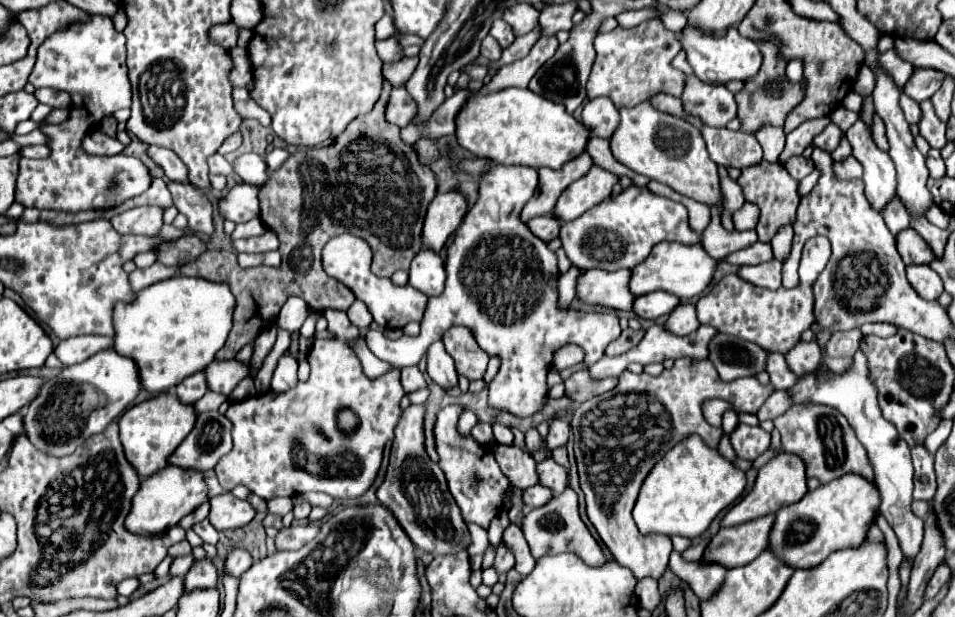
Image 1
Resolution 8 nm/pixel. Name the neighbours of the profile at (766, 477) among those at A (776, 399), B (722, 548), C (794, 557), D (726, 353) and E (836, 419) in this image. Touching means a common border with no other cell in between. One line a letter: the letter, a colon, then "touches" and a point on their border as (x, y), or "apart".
A: apart
B: touches (748, 520)
C: touches (792, 502)
D: apart
E: touches (801, 458)

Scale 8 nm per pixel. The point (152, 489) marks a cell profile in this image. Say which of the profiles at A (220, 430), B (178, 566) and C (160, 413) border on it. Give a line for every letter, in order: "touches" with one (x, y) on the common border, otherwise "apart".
A: touches (184, 468)
B: apart
C: touches (155, 471)

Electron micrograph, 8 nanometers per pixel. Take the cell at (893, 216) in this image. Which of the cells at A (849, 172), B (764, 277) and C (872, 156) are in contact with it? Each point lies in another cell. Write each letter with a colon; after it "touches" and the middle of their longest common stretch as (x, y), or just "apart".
A: apart
B: apart
C: touches (888, 204)

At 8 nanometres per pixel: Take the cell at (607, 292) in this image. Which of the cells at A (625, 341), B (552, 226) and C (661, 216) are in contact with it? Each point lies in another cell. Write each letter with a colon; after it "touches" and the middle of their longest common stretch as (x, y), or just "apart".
A: apart
B: apart
C: touches (608, 270)

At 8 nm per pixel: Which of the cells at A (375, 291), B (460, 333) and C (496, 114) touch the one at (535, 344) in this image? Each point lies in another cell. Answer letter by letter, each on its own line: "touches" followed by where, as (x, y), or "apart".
A: touches (425, 309)
B: touches (471, 334)
C: touches (516, 165)

